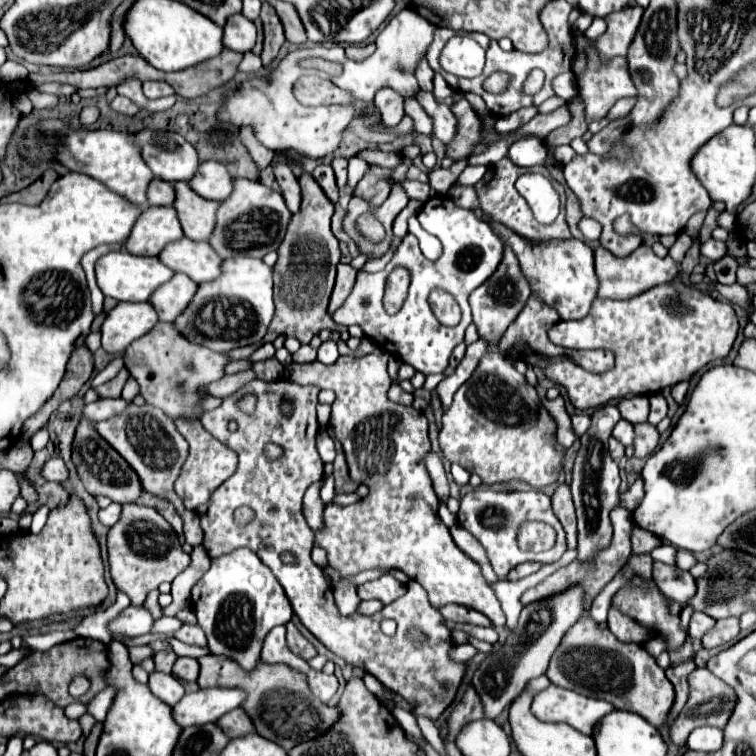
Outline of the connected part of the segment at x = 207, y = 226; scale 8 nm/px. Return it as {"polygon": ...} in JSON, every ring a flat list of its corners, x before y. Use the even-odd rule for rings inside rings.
{"polygon":[[176,183,174,191,174,209,178,213,184,235,194,241,206,241,214,229,214,215,220,203,200,197,190,189,188,183]]}

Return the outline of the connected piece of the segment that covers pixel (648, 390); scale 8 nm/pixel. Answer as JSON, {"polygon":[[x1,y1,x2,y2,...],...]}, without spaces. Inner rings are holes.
{"polygon":[[672,281,672,283,662,283,660,287,652,287,652,291,644,291,644,295,636,295,636,299,626,299,626,301,594,299,592,311,584,319,560,321,548,331,548,339,554,345,564,345,568,349,610,349,614,351,616,355,614,369,606,373,590,373,570,361,550,361,550,357,546,355,538,355,536,367,550,381,566,389,570,403,576,409,598,409,612,399,622,399,628,395,652,395,680,381,690,381,690,377,698,369,702,369,714,359,724,359,730,353,736,333,738,333,738,319,730,303,716,301,692,285]]}

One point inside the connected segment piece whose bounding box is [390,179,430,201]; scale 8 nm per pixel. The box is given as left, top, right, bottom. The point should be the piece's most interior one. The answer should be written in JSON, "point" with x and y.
{"point":[414,189]}

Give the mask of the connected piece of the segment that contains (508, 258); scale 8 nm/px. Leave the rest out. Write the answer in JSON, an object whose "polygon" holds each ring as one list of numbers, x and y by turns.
{"polygon":[[506,247,504,259,502,259,500,267,496,269,496,273,486,283,482,283,478,289,474,289,472,295,470,295,472,317,474,317,474,325,476,325,478,333,480,333,480,339,496,345,500,341,500,335,504,335,508,325,524,309,528,297,530,297,530,285,528,285,528,281,524,279,522,271,520,271,516,255,512,253,510,247]]}

